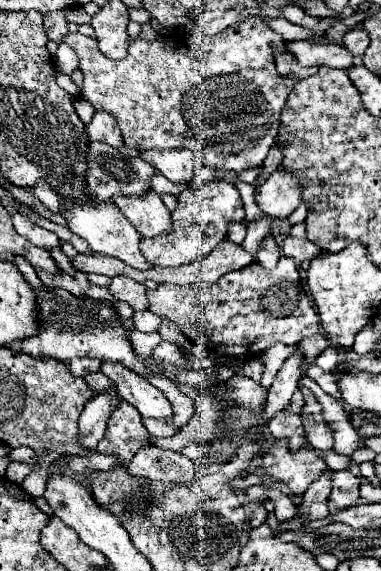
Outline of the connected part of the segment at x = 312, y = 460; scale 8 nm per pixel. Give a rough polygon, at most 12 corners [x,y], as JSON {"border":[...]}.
{"border":[[274,439],[262,469],[302,495],[326,469],[310,445]]}

